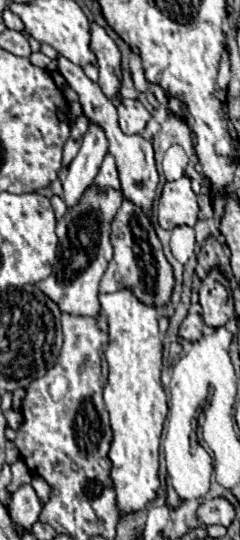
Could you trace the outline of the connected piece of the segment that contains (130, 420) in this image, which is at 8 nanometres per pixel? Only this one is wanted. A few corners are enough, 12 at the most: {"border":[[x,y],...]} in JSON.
{"border":[[100,294],[120,514],[156,498],[168,414],[158,312]]}

